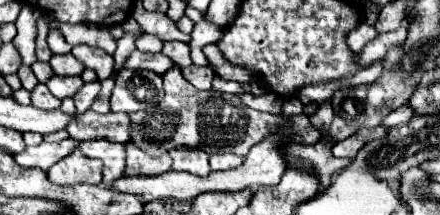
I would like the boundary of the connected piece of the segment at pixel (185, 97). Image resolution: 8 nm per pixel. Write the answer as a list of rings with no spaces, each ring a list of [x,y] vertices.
[[[178,66],[168,70],[164,76],[164,100],[154,106],[140,110],[130,116],[130,142],[138,144],[142,150],[148,150],[150,144],[162,144],[162,152],[168,152],[178,146],[202,148],[208,154],[230,152],[236,156],[246,156],[246,152],[262,140],[278,124],[287,122],[282,115],[274,115],[248,108],[234,94],[222,94],[214,90],[196,90],[180,72]]]

